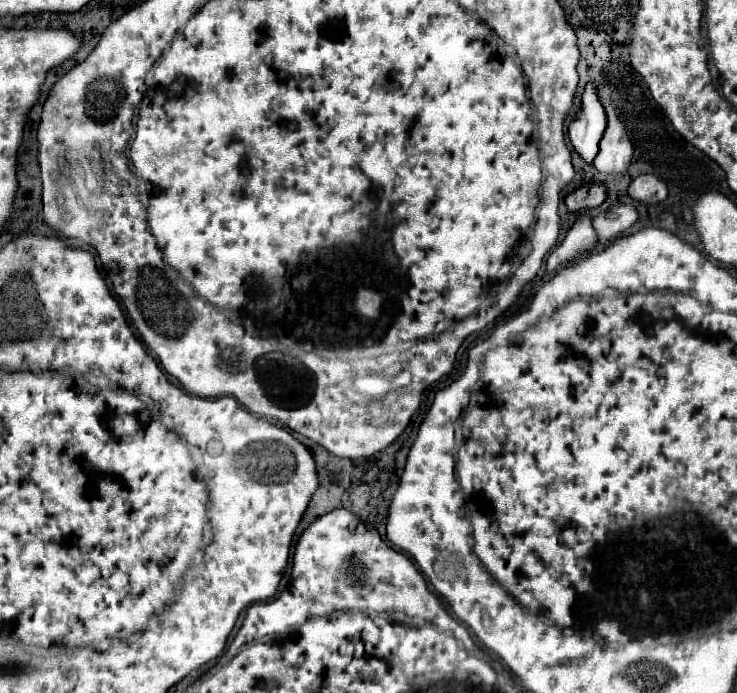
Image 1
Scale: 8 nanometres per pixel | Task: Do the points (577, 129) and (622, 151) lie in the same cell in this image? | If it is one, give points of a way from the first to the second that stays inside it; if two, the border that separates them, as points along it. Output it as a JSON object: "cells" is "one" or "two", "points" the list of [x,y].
{"cells":"two","points":[[593,165],[594,158],[598,155],[599,143],[604,135],[607,124],[606,113],[597,93]]}

